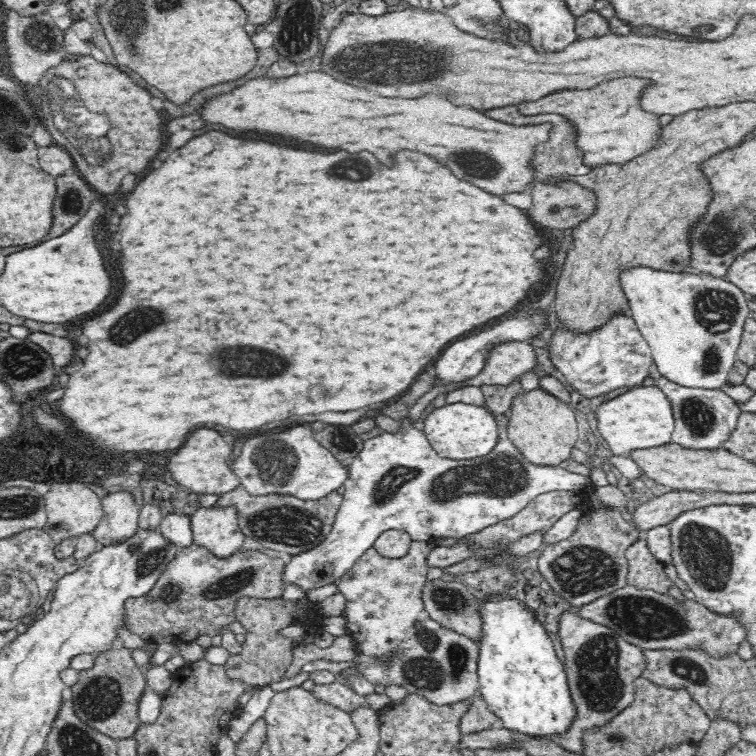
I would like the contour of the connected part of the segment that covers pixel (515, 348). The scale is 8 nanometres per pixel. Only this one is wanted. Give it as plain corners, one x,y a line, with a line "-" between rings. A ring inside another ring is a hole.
508,342
490,353
482,374
474,377
474,386
510,386
528,370
536,368
536,352
530,342

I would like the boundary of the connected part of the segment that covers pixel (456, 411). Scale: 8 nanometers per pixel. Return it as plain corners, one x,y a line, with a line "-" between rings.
454,402
435,408
425,418
423,431
433,449
444,458
452,460
466,460
486,456
496,445
499,439
494,415
488,413
481,406

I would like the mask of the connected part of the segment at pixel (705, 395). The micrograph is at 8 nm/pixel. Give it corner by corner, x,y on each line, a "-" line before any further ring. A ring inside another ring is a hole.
660,377
656,385
662,388
673,405
675,429
671,434
671,442
682,446
683,449
716,450
724,449
741,416
741,407
722,390
688,389
675,385
673,382

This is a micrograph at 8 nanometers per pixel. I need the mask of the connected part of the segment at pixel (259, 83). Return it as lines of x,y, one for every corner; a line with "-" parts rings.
308,72
308,74
296,74
290,78
280,80
268,80
268,78
254,78
246,82
244,86
232,90
230,94
212,98
200,114
208,124
224,124
234,130
258,130
268,134
278,134
282,138
294,138
300,142
310,142
318,146
328,148
342,148
348,152
372,152
380,162
392,164
392,156
400,150
416,150
424,152
436,158
442,158
458,178
466,178
468,182
474,182
476,186
482,186
482,190
490,190
492,194
512,194
533,188
538,173
532,167
532,156
538,144
548,142
548,132
552,130
552,124
540,124
540,126
514,126
504,124
494,118
484,116
478,110
454,106
446,98
384,98
378,94
372,94
370,90
356,88
344,82
338,82
336,78
324,74
324,72

